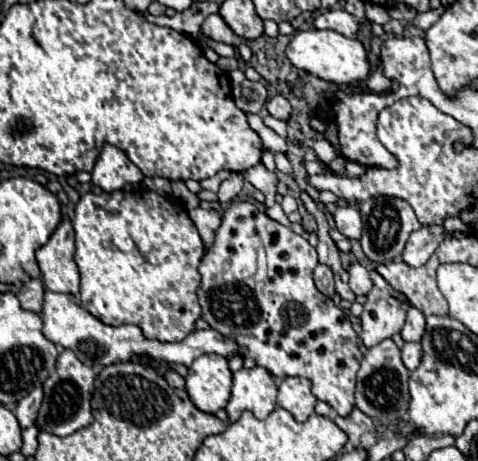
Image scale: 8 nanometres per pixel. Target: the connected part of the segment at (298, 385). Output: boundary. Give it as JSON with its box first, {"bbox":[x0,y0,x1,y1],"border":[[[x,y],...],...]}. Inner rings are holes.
{"bbox":[277,377,315,421],"border":[[[285,377],[279,385],[277,403],[279,407],[287,409],[297,421],[307,421],[307,417],[313,413],[315,397],[311,393],[311,381],[305,377]]]}

